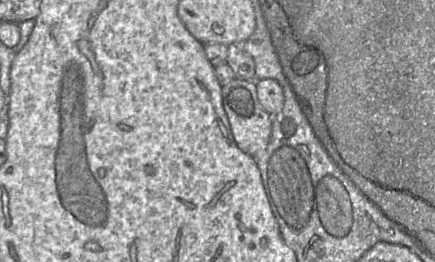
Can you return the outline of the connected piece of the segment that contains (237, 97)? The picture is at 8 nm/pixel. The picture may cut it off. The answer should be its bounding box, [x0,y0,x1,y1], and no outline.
[221,78,272,157]

